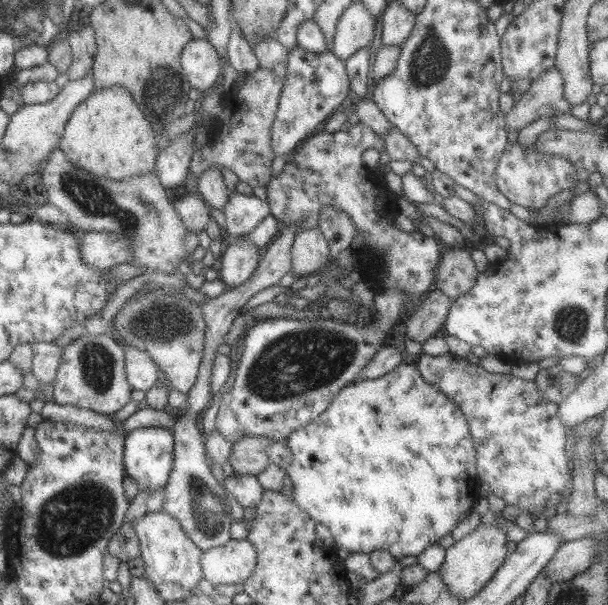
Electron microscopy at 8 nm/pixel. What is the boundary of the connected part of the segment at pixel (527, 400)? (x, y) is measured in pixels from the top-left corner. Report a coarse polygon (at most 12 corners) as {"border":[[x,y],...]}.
{"border":[[451,352],[416,364],[467,417],[477,477],[538,511],[572,486],[534,381]]}

